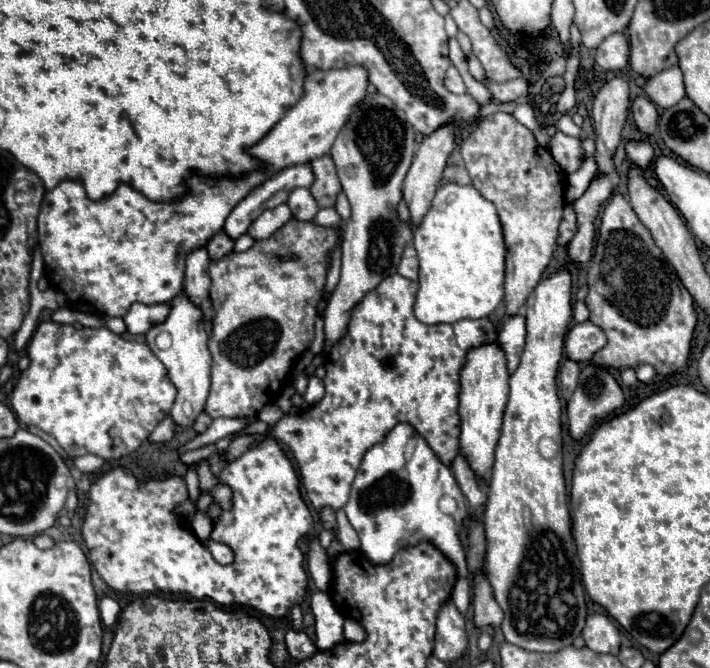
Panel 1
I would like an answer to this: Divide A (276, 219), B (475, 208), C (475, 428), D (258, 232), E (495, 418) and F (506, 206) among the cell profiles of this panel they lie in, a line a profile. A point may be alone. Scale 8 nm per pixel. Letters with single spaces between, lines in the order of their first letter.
A D
B
C E
F

